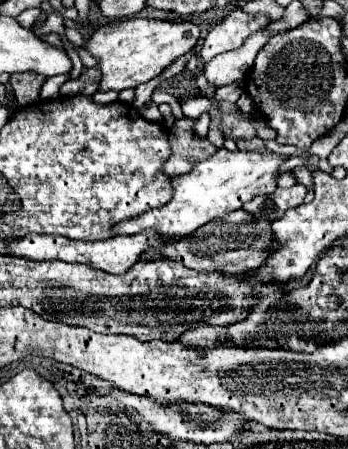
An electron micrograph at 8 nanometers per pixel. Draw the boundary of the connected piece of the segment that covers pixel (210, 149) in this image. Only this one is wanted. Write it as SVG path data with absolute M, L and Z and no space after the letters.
M183 117L177 119L169 129L171 157L163 163L163 173L167 173L167 177L175 177L185 171L191 171L195 163L209 159L217 151L207 139L199 139L197 135L193 135L191 125L193 121Z

